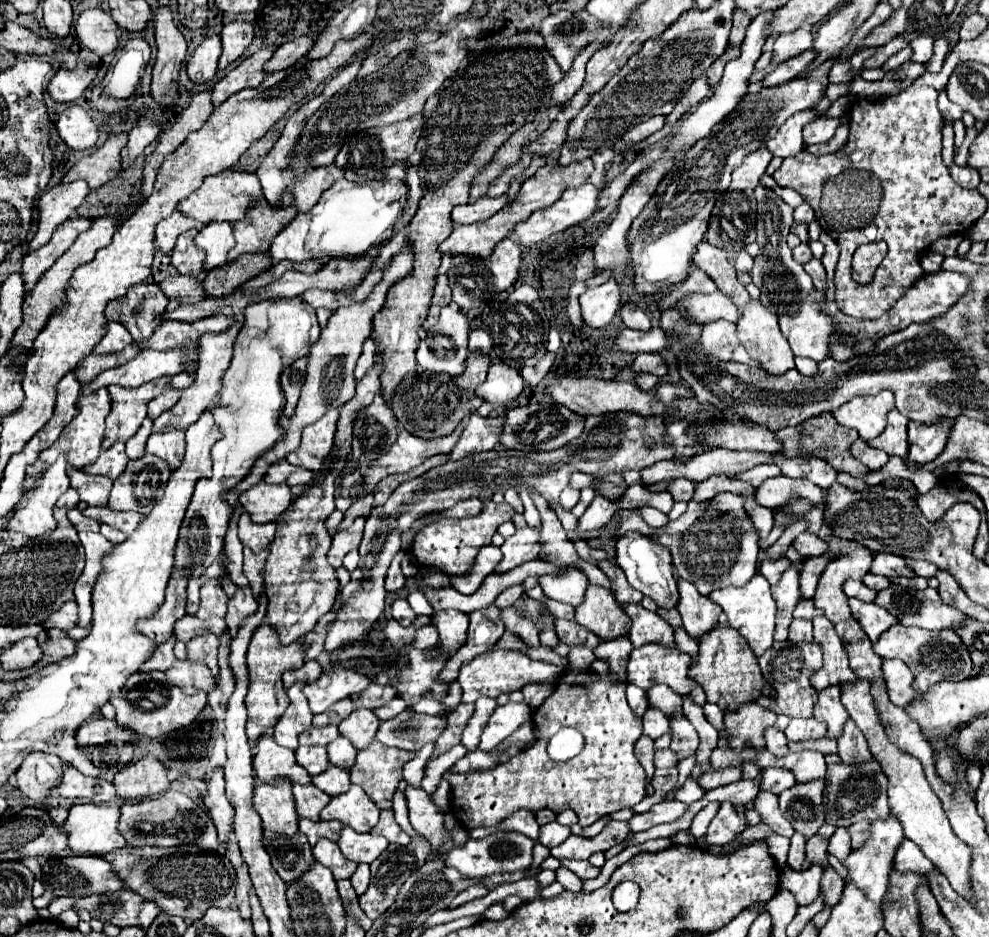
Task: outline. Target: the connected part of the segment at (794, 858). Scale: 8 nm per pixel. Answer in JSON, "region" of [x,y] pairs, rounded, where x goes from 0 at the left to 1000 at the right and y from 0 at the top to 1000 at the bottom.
{"region":[[[804,888],[800,894],[800,905],[798,905],[798,918],[796,922],[802,928],[810,928],[810,922],[814,918],[814,892],[810,888]]]}

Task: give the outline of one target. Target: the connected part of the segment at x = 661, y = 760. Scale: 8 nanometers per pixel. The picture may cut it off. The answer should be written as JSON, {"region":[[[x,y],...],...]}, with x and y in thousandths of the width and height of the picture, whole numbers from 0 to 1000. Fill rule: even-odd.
{"region":[[[676,798],[662,803],[662,818],[664,820],[674,820],[674,818],[680,818],[683,813],[685,813],[685,805]]]}

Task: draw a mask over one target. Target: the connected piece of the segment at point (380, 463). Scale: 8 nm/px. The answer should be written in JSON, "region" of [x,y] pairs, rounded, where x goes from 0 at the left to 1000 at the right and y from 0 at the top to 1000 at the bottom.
{"region":[[[470,448],[460,457],[458,463],[448,465],[448,467],[438,467],[438,470],[420,467],[418,463],[412,463],[412,459],[405,459],[401,463],[401,470],[395,476],[395,480],[391,485],[387,485],[385,489],[373,493],[371,499],[367,499],[367,508],[371,508],[371,517],[379,519],[381,517],[379,510],[383,510],[383,506],[385,506],[385,510],[389,510],[393,506],[412,504],[412,502],[424,497],[428,491],[432,491],[438,485],[456,482],[464,470],[468,457],[470,457]]]}

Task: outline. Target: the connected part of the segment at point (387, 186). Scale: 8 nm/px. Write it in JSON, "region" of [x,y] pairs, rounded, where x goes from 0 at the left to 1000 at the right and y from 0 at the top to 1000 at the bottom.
{"region":[[[414,171],[400,173],[391,179],[385,192],[372,192],[364,196],[349,190],[341,192],[316,220],[312,228],[300,228],[300,233],[278,254],[272,265],[276,280],[284,277],[314,277],[314,275],[361,275],[377,269],[387,256],[397,252],[397,239],[405,232],[412,216],[410,181]]]}

